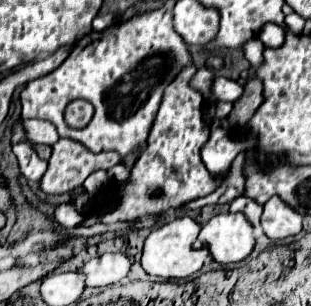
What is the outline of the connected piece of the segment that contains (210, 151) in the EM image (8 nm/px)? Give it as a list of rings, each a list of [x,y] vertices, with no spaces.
[[[228,120],[216,121],[210,125],[210,139],[200,149],[200,157],[204,167],[210,171],[212,177],[222,177],[236,155],[240,151],[247,151],[257,146],[257,139],[249,138],[245,142],[235,142],[230,136],[231,127]]]

